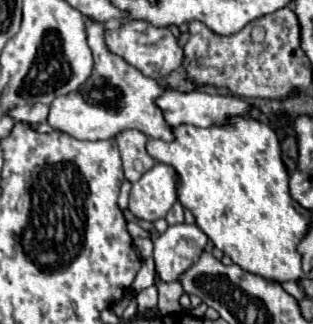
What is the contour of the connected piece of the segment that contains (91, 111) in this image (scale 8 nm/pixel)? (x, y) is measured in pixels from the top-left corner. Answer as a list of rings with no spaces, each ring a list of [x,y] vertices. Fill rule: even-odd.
[[[86,19],[86,33],[88,33],[88,45],[94,55],[94,71],[90,79],[74,93],[62,95],[50,103],[48,113],[48,125],[54,131],[68,133],[76,139],[112,139],[118,131],[124,129],[138,129],[144,135],[152,139],[172,139],[172,131],[162,119],[162,113],[154,105],[154,99],[162,95],[162,87],[156,79],[144,77],[140,71],[136,71],[132,65],[128,65],[122,57],[108,51],[104,33],[106,25],[94,19]]]

